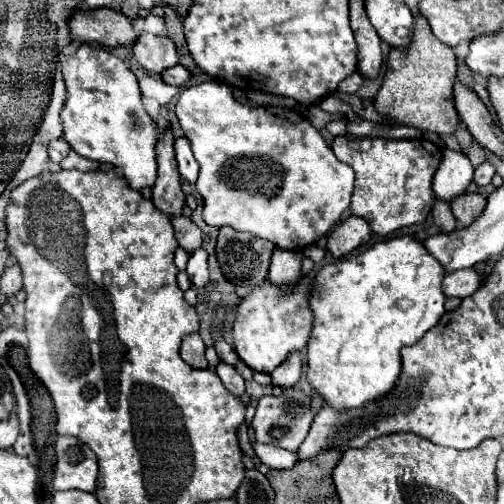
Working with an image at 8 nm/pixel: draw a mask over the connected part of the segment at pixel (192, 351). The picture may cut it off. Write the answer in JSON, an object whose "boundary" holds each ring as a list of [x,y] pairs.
{"boundary":[[[194,332],[194,334],[190,334],[190,336],[186,336],[186,338],[182,340],[180,356],[182,356],[182,360],[188,362],[192,368],[208,368],[208,362],[206,362],[206,358],[204,358],[204,350],[206,350],[206,346],[204,346],[200,334]]]}

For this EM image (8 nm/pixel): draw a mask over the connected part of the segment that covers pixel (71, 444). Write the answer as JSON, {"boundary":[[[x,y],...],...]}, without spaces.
{"boundary":[[[74,436],[56,438],[56,472],[54,490],[84,490],[94,492],[98,480],[96,454]]]}

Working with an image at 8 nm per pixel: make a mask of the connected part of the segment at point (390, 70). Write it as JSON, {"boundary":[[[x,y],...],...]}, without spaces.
{"boundary":[[[422,14],[414,16],[412,42],[406,48],[392,48],[386,62],[382,88],[376,94],[374,106],[392,124],[414,126],[422,132],[452,134],[458,128],[458,112],[454,108],[456,84],[456,54],[440,42]]]}

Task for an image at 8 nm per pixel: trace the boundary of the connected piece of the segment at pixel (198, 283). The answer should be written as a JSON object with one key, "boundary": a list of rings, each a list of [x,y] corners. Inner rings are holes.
{"boundary":[[[202,248],[192,252],[186,266],[186,274],[196,288],[202,288],[208,284],[208,254]]]}

